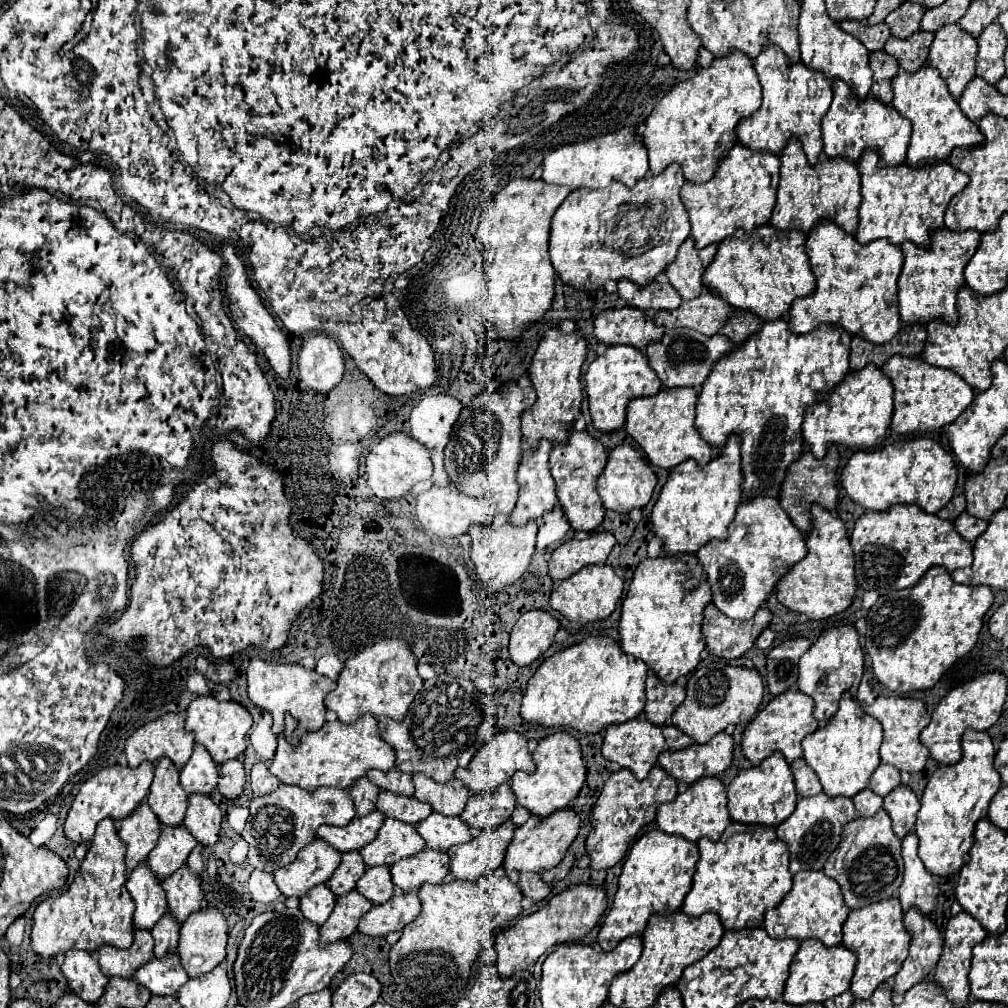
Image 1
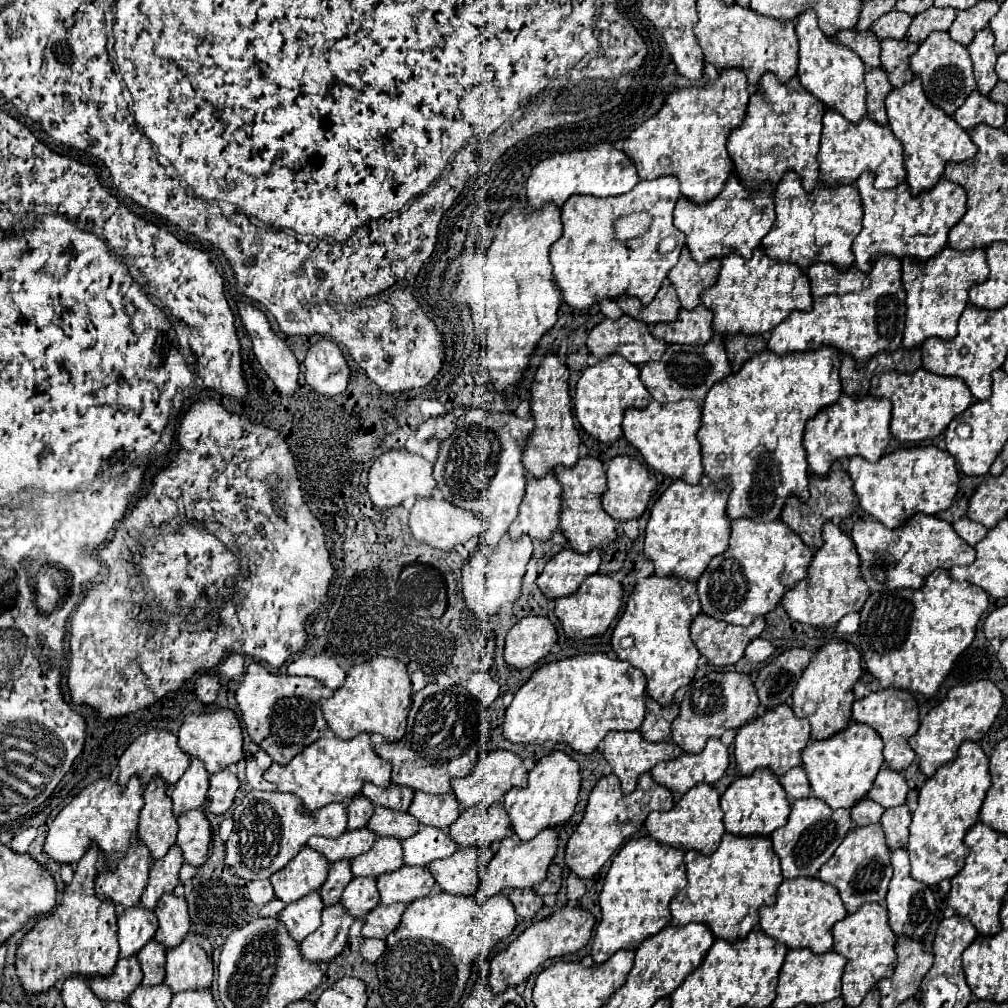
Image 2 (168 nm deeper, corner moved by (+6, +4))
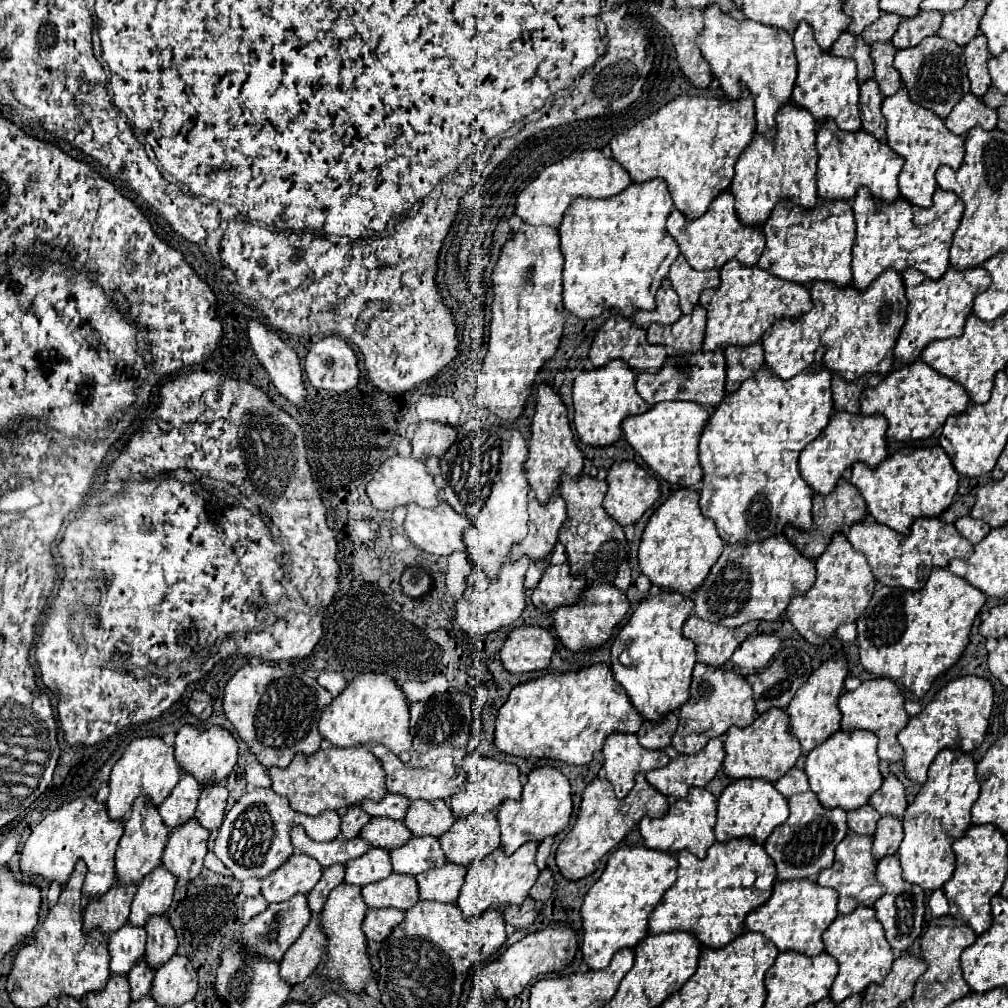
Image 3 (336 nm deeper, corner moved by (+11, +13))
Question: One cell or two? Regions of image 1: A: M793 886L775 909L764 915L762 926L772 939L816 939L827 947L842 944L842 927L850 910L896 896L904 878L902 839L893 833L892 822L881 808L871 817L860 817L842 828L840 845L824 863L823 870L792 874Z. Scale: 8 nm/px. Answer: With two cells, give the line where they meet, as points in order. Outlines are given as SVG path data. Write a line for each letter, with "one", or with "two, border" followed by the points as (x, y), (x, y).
A: two, border (821, 872), (830, 876), (839, 885), (844, 903), (850, 909)

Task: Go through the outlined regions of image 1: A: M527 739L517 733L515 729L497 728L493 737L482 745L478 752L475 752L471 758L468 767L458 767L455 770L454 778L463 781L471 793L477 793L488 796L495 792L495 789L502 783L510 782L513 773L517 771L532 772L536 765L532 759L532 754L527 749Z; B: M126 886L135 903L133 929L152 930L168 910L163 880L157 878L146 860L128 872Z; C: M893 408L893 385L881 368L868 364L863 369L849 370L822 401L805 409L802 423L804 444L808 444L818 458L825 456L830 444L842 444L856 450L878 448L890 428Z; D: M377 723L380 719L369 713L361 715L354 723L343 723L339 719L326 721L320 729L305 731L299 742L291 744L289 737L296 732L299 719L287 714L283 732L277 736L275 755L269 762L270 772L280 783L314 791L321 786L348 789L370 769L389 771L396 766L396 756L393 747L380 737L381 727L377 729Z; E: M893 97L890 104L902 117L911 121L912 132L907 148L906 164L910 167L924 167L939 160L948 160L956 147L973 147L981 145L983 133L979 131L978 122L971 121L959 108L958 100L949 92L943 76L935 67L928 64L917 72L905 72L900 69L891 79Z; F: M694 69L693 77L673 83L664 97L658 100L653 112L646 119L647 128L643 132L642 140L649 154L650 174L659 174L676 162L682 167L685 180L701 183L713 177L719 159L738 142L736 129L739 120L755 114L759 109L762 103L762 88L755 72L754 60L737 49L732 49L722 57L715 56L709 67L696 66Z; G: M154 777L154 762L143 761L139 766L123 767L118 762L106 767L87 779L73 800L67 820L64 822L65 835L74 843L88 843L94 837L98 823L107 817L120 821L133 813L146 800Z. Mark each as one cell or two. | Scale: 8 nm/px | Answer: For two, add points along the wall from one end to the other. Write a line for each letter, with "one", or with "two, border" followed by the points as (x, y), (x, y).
A: one
B: one
C: one
D: one
E: one
F: one
G: one

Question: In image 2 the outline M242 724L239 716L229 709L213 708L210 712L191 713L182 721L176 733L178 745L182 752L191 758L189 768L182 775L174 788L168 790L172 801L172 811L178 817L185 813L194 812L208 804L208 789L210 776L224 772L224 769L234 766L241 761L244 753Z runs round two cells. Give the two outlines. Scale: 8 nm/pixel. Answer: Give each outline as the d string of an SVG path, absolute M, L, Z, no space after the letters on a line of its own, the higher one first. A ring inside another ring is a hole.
M213 708L210 712L195 712L186 716L176 737L182 752L191 759L202 761L208 776L213 776L244 759L243 731L240 718L233 711Z
M190 760L189 768L174 788L168 790L172 801L172 811L178 817L194 812L208 804L210 776L200 760Z

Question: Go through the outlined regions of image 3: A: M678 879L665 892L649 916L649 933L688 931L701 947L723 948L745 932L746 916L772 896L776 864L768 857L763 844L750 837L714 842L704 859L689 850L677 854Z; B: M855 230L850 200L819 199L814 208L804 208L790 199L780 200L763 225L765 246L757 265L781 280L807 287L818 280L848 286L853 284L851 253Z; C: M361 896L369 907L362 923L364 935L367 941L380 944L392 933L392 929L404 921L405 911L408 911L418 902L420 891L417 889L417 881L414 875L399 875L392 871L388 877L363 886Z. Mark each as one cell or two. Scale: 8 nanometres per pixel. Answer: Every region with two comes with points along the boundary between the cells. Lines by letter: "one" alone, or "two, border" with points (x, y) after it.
A: one
B: one
C: two, border (369, 908), (393, 906), (404, 911)

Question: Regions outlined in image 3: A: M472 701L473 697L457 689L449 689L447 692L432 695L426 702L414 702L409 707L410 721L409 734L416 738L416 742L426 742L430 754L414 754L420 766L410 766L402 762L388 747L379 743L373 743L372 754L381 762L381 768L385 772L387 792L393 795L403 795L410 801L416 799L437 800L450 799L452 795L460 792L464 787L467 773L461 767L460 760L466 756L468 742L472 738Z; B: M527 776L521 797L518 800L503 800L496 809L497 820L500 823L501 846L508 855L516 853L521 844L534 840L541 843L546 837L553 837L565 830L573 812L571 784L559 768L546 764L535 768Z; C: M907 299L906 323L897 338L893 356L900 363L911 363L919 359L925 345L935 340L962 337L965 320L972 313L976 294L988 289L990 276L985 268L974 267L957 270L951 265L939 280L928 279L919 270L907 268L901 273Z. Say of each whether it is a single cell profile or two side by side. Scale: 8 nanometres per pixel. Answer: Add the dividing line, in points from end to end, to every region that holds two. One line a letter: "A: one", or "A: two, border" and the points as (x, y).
A: one
B: one
C: one

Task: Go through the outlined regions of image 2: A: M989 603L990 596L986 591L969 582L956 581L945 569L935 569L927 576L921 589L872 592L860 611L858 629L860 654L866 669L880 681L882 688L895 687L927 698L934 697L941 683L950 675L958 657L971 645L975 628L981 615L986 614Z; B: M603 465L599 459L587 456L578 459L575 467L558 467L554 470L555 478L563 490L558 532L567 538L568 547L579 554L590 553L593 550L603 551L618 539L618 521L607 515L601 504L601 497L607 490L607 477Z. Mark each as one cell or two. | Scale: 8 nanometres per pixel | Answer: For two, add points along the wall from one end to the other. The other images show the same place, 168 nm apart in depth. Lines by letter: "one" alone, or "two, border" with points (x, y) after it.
A: one
B: one

